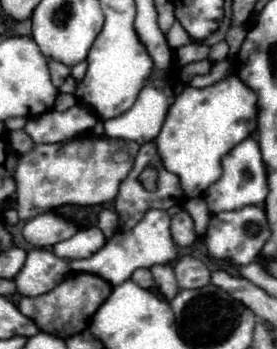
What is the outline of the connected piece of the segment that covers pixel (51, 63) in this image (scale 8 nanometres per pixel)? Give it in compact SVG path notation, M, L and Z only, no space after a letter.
M48 60L48 68L50 68L50 74L52 74L52 84L56 88L62 86L62 82L70 76L70 68L62 62L56 62L56 60Z

